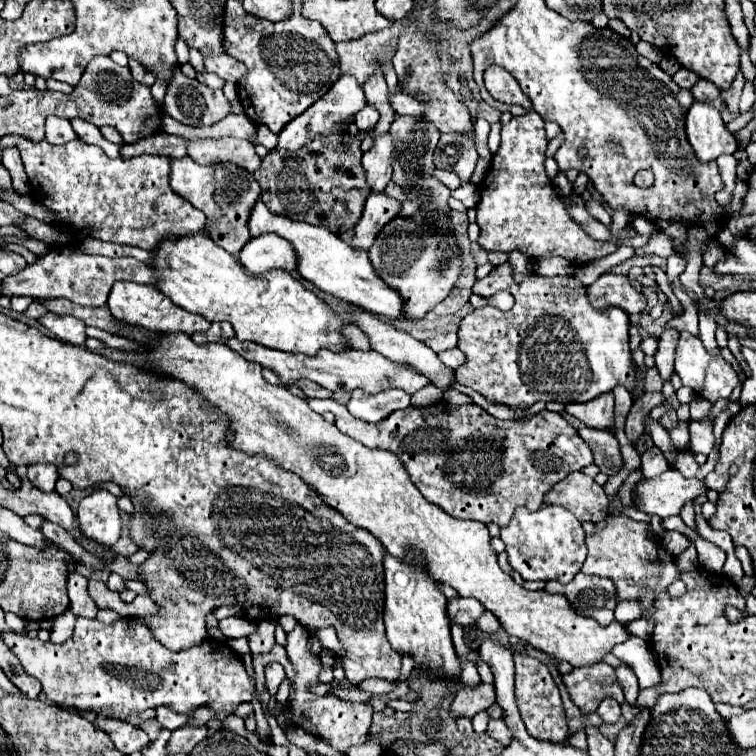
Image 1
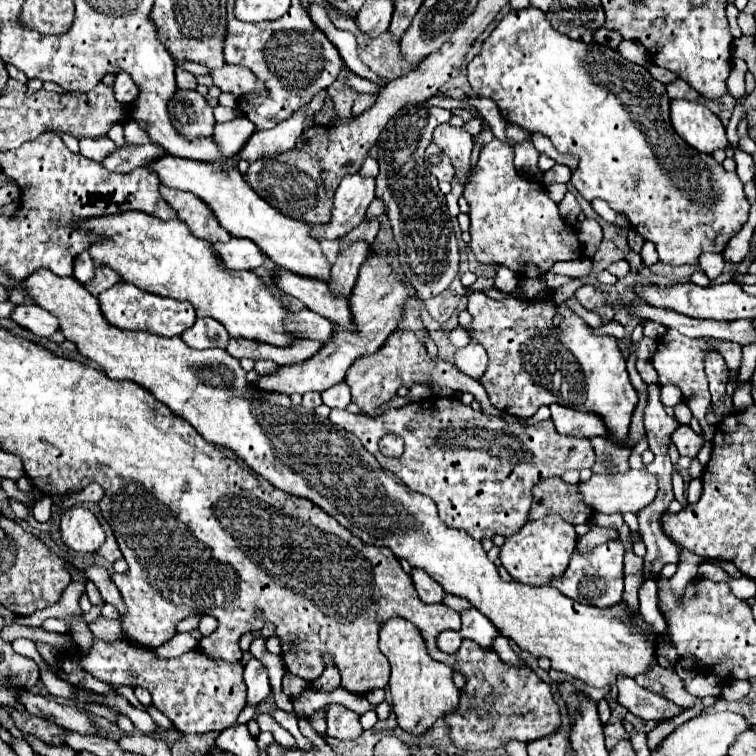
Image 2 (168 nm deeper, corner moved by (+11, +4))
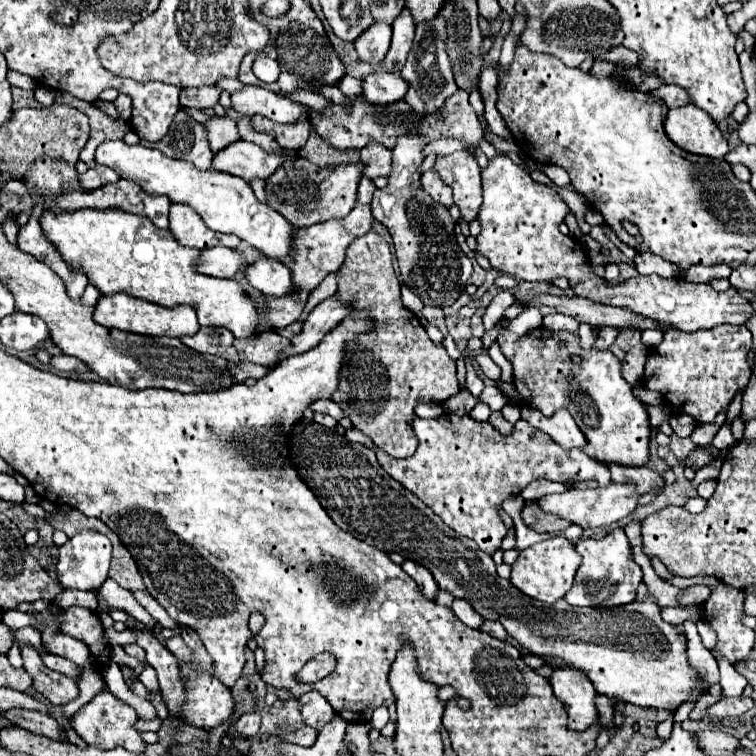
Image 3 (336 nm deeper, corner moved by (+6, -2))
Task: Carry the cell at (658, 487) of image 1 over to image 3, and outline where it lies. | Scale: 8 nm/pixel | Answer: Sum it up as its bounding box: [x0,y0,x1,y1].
[538,483,638,529]

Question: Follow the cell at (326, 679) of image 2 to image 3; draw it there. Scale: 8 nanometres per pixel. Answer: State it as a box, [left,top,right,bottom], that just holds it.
[300,691,336,729]

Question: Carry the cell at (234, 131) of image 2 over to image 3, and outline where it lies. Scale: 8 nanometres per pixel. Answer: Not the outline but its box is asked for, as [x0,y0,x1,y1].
[204,117,240,153]

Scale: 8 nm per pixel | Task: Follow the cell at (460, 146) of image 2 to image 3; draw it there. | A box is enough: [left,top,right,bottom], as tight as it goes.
[434,151,482,223]

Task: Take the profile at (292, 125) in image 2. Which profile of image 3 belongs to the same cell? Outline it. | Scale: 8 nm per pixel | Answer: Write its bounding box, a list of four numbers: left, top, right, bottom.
[212,139,284,183]

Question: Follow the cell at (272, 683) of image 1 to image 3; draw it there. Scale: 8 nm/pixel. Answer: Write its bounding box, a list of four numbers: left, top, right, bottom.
[234,711,260,739]

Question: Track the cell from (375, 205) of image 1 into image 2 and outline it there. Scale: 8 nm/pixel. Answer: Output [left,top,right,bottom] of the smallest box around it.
[329,241,369,297]

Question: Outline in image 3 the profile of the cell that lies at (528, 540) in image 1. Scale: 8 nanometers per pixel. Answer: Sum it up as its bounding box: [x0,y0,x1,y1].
[510,537,580,603]

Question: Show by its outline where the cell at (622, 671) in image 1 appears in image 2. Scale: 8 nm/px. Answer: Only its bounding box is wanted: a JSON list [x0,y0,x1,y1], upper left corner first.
[617,677,683,721]

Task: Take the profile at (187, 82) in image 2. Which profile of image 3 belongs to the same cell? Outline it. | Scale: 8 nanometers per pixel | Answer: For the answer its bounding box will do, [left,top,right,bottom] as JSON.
[180,87,222,109]

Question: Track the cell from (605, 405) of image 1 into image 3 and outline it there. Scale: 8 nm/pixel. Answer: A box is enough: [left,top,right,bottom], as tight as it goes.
[520,407,586,449]

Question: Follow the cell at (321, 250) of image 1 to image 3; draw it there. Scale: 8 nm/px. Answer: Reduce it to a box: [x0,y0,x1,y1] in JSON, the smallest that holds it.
[96,141,294,259]

